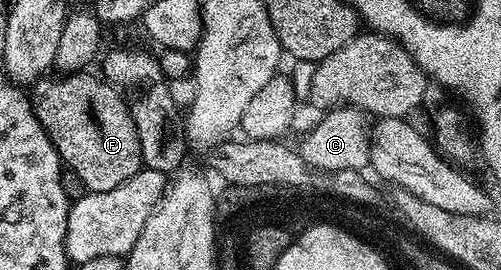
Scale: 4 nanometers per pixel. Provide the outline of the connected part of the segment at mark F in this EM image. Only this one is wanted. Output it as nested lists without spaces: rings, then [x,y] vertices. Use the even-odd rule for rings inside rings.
[[[79,72],[58,76],[55,82],[39,80],[33,83],[34,114],[50,138],[58,138],[58,157],[67,171],[80,176],[91,194],[112,192],[124,180],[143,169],[141,142],[131,107],[110,82],[97,73]]]

